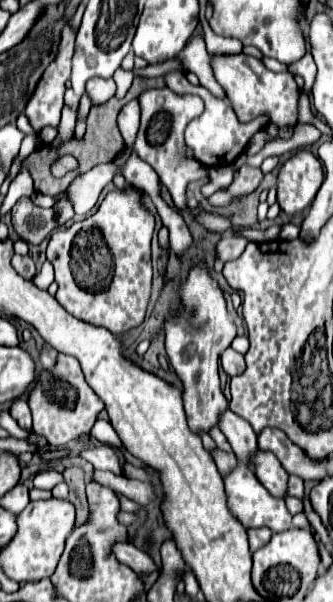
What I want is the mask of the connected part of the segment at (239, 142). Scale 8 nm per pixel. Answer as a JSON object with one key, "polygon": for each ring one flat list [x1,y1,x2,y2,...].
{"polygon":[[168,72,164,76,164,82,170,90,178,92,178,94,196,94,204,100,204,112,202,116,198,116,196,120,192,120,188,126,186,126,186,132,184,132,184,140,186,144,194,150,194,156,198,162,202,162,204,166,220,166,220,164,232,164,246,148,248,140,252,138,252,134,256,134,258,130,266,128,266,124,270,122,268,116,258,116,256,120,248,122,248,124,238,124,236,120,236,114,234,110,230,108,230,104,226,104,226,100,222,98,216,98,212,96,206,88,202,86,192,86,188,80,186,80,186,74,182,72]]}

